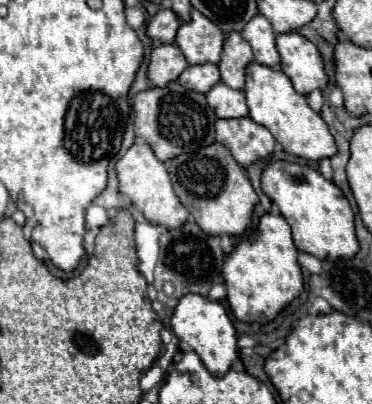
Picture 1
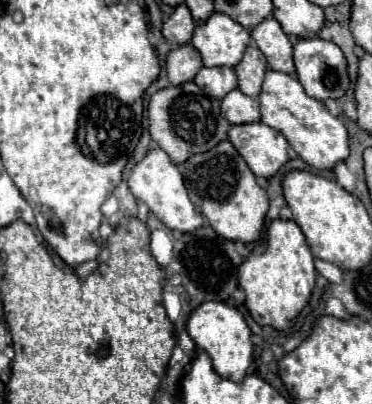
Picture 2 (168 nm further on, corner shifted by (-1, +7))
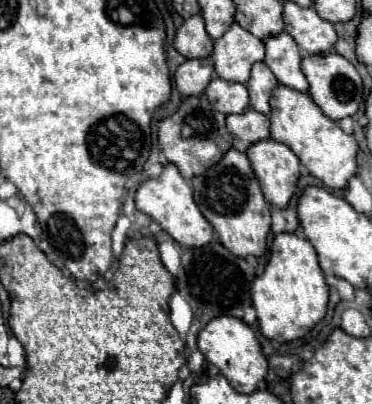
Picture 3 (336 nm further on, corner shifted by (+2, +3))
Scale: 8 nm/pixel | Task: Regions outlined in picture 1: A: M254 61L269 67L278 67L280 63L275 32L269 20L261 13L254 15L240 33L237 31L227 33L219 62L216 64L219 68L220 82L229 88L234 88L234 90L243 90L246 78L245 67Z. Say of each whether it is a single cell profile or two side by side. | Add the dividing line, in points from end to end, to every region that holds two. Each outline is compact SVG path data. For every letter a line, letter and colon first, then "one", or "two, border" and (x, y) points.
A: two, border (240, 33), (250, 45), (254, 60)

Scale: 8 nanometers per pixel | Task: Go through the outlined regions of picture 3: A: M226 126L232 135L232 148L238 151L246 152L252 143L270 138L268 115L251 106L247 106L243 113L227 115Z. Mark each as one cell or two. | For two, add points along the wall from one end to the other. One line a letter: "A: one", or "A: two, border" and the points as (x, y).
A: one

